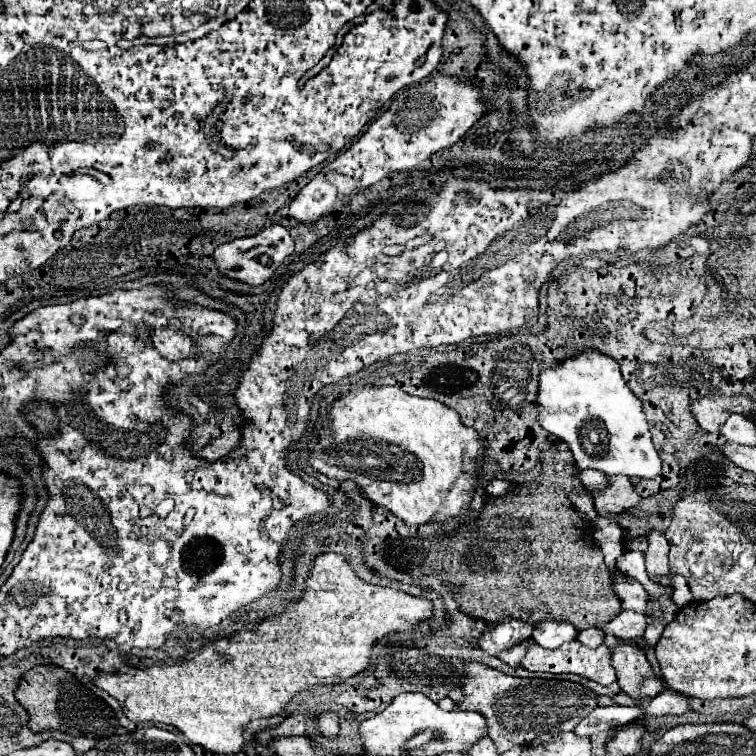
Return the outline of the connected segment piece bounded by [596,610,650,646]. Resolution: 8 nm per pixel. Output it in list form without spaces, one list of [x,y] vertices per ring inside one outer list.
[[[624,610],[612,622],[597,624],[596,627],[604,632],[614,634],[618,640],[622,640],[626,644],[640,646],[642,636],[644,636],[644,630],[646,630],[648,624],[650,624],[650,618],[646,614]]]

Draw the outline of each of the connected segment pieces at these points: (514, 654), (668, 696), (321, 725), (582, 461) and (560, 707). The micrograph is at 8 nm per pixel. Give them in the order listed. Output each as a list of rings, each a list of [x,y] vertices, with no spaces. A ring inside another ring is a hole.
[[[530,638],[530,640],[526,640],[526,642],[522,642],[522,644],[514,646],[512,650],[506,650],[504,654],[498,654],[498,658],[500,658],[502,662],[506,662],[508,666],[512,666],[512,668],[520,668],[522,658],[524,658],[524,654],[528,652],[528,648],[530,648],[532,644],[534,644],[534,640]]]
[[[664,690],[662,694],[658,694],[654,700],[650,700],[644,710],[648,714],[674,714],[674,716],[680,716],[684,712],[690,710],[688,706],[688,698],[680,692],[674,692],[674,690]]]
[[[324,712],[318,716],[318,734],[326,738],[336,738],[338,736],[338,716],[332,712]]]
[[[586,350],[556,368],[542,370],[536,402],[542,428],[568,444],[580,470],[592,468],[630,480],[652,480],[662,474],[662,460],[654,450],[642,400],[624,384],[620,366],[610,356]]]
[[[472,662],[464,676],[464,700],[460,710],[474,708],[488,718],[488,734],[494,738],[500,752],[516,744],[528,744],[552,728],[574,730],[574,726],[598,706],[598,694],[570,680],[544,680],[544,678],[512,678],[486,664]]]

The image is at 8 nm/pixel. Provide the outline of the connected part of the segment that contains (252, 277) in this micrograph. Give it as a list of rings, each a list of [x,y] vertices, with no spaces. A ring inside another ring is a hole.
[[[274,224],[274,226],[268,226],[264,230],[260,230],[256,236],[250,236],[250,238],[236,238],[232,242],[226,242],[222,246],[218,246],[214,250],[214,260],[220,268],[222,274],[234,278],[234,280],[242,280],[250,286],[258,286],[258,284],[264,284],[266,280],[270,280],[276,272],[276,268],[294,252],[294,240],[290,236],[290,232],[280,226],[280,224]]]

